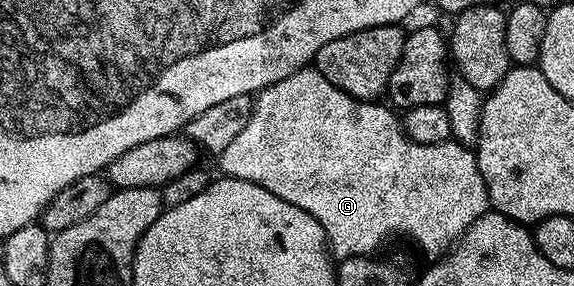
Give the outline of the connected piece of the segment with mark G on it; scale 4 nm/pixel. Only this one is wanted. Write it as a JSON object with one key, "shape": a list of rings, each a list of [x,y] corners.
{"shape":[[[314,68],[293,72],[293,76],[285,76],[285,80],[277,80],[277,84],[254,95],[249,124],[245,124],[245,129],[234,138],[233,144],[229,144],[229,148],[225,148],[222,154],[218,155],[217,162],[223,169],[220,171],[228,178],[249,180],[249,184],[257,184],[265,188],[265,192],[273,192],[273,196],[281,196],[281,200],[287,201],[288,204],[297,204],[301,212],[309,212],[309,216],[313,216],[313,220],[317,220],[317,224],[325,228],[328,247],[336,259],[365,258],[374,255],[375,249],[382,242],[389,241],[394,234],[412,238],[425,253],[435,254],[431,256],[446,255],[463,237],[465,231],[489,210],[485,180],[475,159],[475,151],[454,140],[441,144],[417,144],[403,129],[400,115],[390,105],[382,106],[383,104],[379,100],[362,102],[359,98],[341,92],[333,84],[329,84],[329,80],[325,80],[325,76],[321,76],[321,72]]]}

